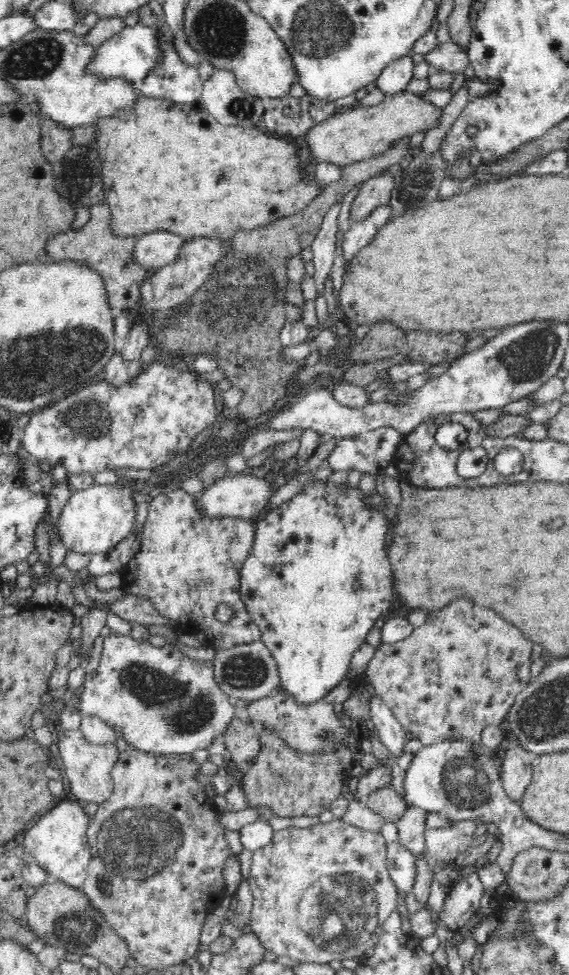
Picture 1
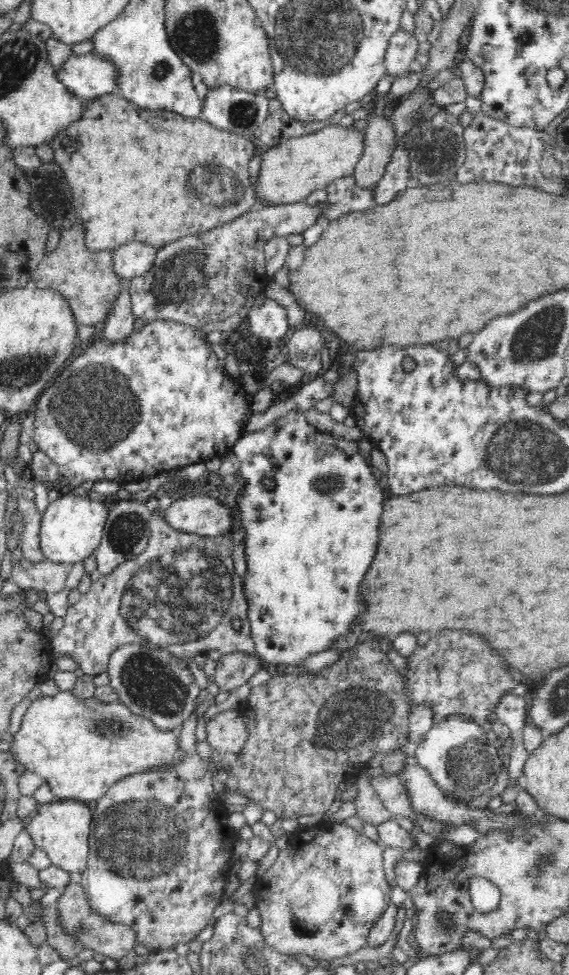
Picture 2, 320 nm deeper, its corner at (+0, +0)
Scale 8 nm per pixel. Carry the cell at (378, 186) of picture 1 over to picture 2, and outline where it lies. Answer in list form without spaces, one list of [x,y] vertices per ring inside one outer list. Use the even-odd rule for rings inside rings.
[[[371,114],[366,126],[366,149],[354,172],[354,183],[360,189],[374,191],[384,177],[396,150],[395,134],[388,118]]]

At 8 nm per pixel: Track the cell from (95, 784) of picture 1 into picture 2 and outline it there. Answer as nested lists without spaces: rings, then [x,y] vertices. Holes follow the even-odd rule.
[[[78,680],[76,690],[80,690],[76,692],[76,696],[82,696],[82,700],[74,697],[70,691],[60,691],[56,696],[40,696],[30,702],[22,717],[21,726],[8,746],[27,770],[43,777],[55,800],[72,799],[85,804],[92,800],[97,801],[105,795],[111,784],[122,780],[128,774],[146,772],[147,769],[171,765],[180,760],[177,732],[158,730],[149,720],[132,715],[119,700],[104,705],[92,697],[94,688],[90,680]]]

